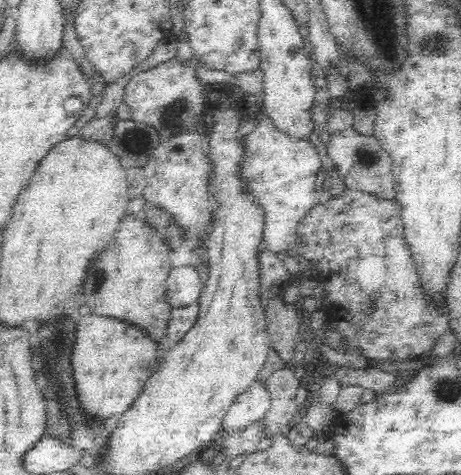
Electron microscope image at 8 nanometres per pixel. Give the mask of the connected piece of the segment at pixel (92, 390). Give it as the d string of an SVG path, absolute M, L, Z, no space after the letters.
M80 314L72 359L78 399L86 413L111 418L126 412L159 367L159 342L140 326L106 315Z

